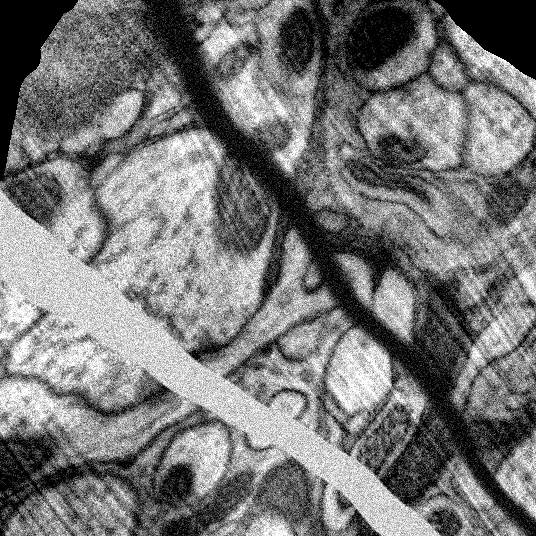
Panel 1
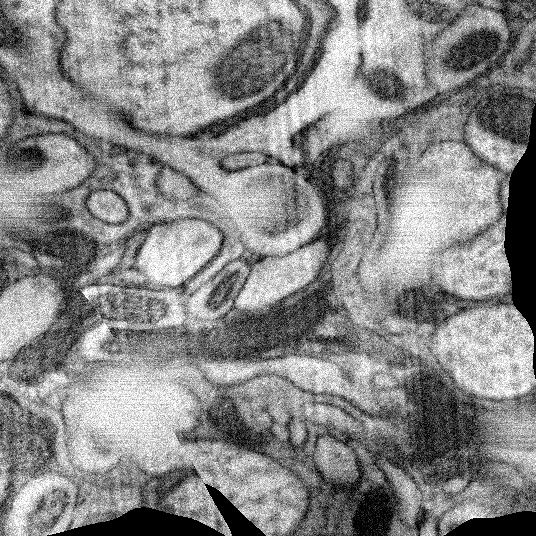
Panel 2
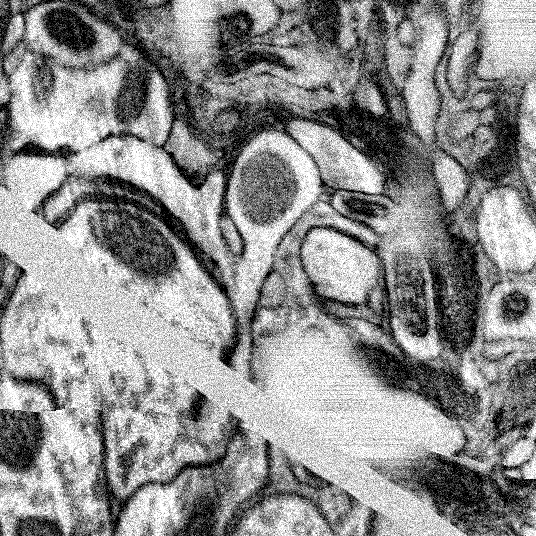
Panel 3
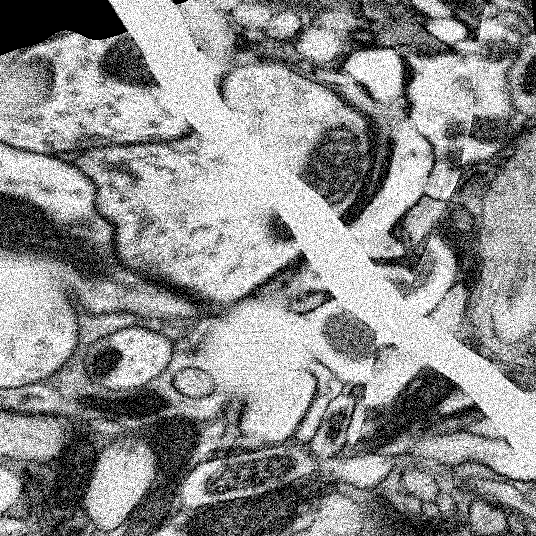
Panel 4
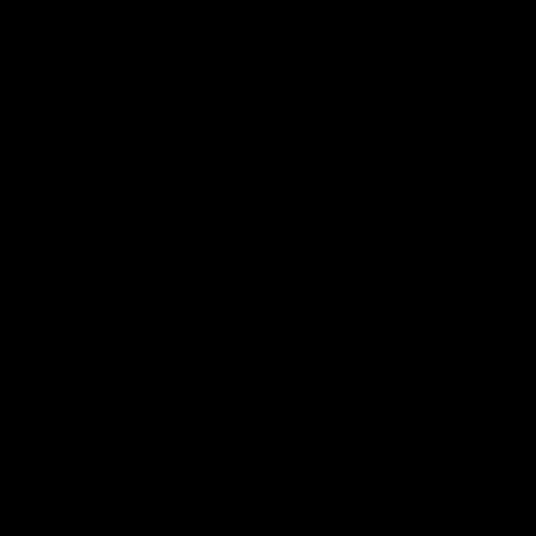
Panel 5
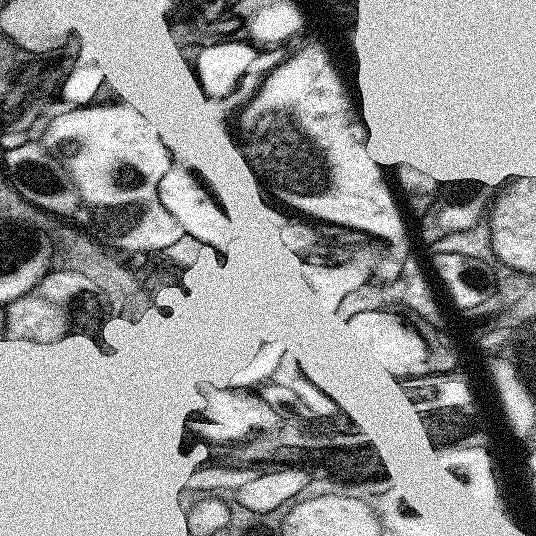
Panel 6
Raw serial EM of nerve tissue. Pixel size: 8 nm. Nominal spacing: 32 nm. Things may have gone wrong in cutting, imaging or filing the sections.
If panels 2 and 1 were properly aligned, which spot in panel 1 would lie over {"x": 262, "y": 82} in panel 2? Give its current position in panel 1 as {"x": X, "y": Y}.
{"x": 266, "y": 203}

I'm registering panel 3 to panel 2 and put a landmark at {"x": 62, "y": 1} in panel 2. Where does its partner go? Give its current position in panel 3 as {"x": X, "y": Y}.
{"x": 153, "y": 480}

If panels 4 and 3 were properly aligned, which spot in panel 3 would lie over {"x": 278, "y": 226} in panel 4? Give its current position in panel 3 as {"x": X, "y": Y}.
{"x": 161, "y": 264}

